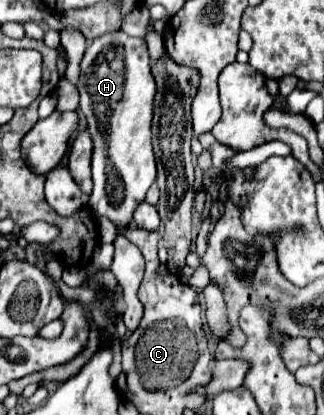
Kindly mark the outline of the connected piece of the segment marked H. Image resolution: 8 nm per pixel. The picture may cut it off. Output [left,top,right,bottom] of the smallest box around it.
[76,30,156,228]

